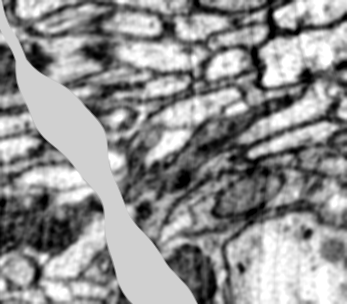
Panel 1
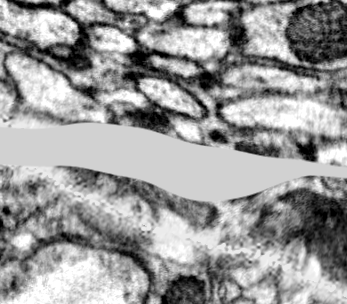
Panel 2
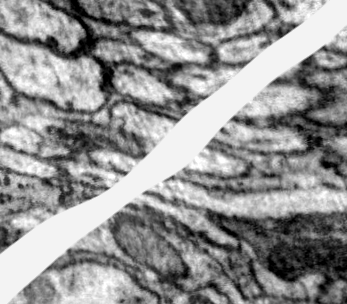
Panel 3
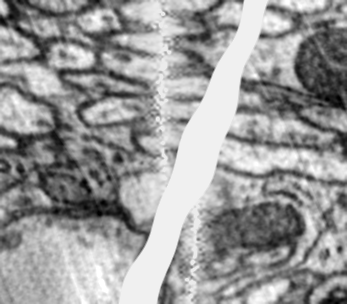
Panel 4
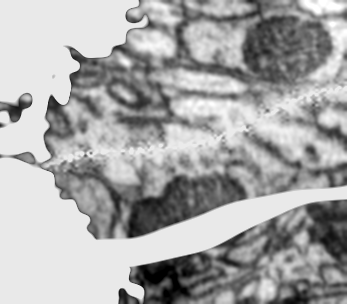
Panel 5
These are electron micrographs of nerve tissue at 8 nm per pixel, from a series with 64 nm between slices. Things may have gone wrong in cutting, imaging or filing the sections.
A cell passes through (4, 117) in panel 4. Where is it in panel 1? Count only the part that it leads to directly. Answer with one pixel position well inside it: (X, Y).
(315, 103)

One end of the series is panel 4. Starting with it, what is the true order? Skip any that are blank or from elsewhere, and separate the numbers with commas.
4, 5, 2, 1, 3

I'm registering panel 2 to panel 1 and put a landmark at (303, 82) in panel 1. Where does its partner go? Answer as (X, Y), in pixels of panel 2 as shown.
(60, 70)

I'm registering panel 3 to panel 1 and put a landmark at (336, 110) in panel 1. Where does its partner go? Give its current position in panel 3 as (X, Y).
(37, 142)

